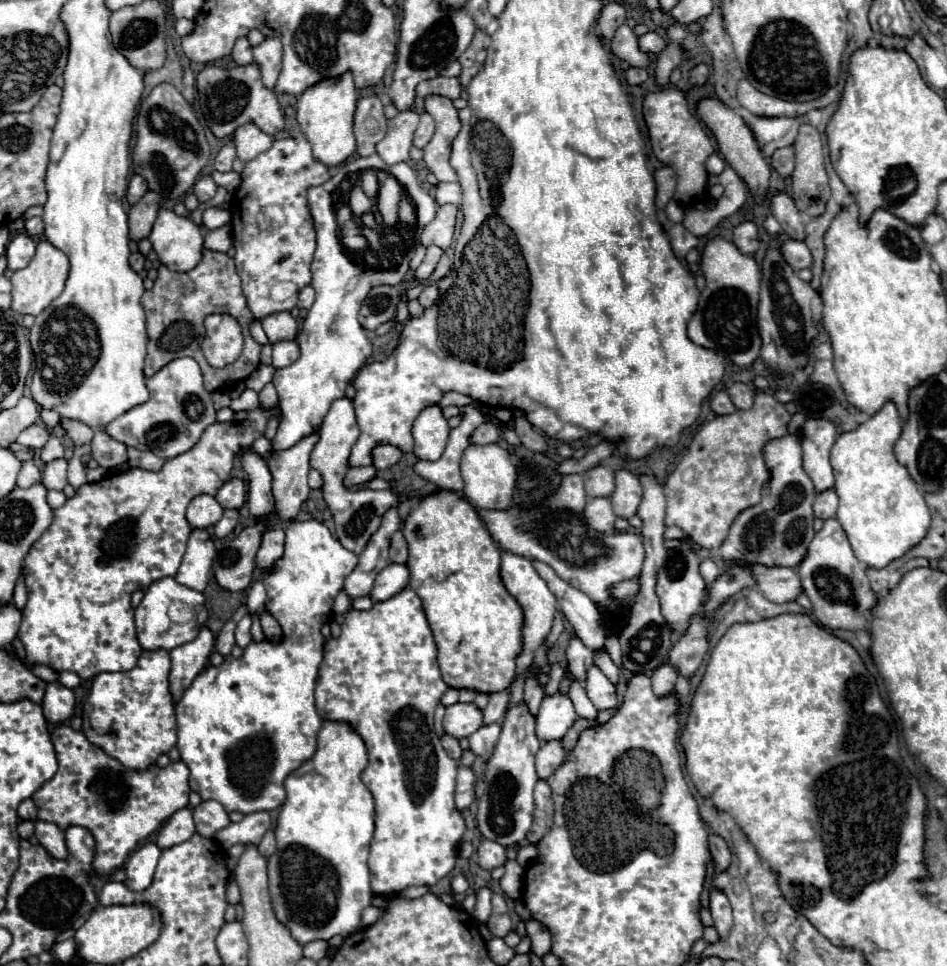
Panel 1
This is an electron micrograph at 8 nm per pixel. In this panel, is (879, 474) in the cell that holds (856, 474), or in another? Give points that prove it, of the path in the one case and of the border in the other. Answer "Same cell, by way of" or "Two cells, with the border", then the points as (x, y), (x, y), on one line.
Same cell, by way of (858, 476)

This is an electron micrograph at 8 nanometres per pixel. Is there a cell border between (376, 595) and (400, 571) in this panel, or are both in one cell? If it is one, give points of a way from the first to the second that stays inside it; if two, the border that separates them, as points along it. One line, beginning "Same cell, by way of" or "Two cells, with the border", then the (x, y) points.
Same cell, by way of (386, 589)

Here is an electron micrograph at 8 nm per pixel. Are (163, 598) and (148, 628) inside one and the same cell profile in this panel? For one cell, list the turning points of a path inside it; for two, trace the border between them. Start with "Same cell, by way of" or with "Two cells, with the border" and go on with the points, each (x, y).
Same cell, by way of (154, 601)

